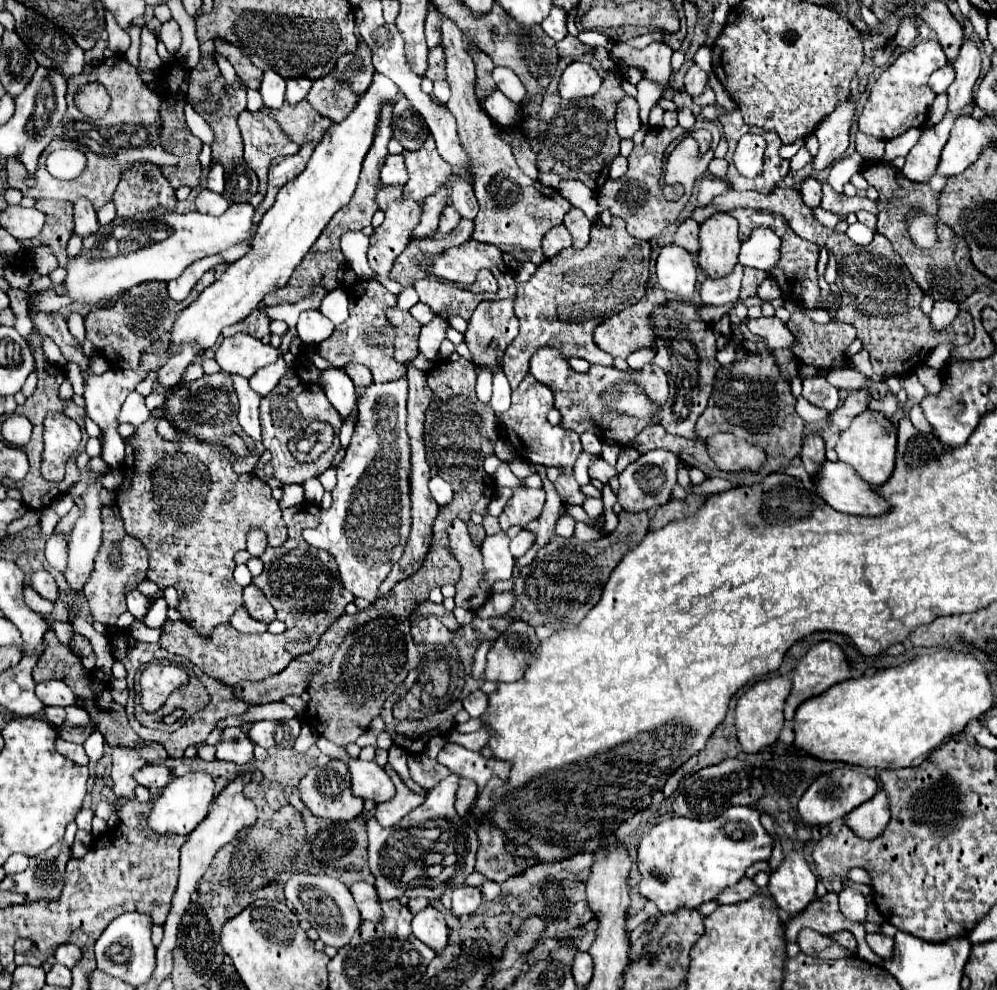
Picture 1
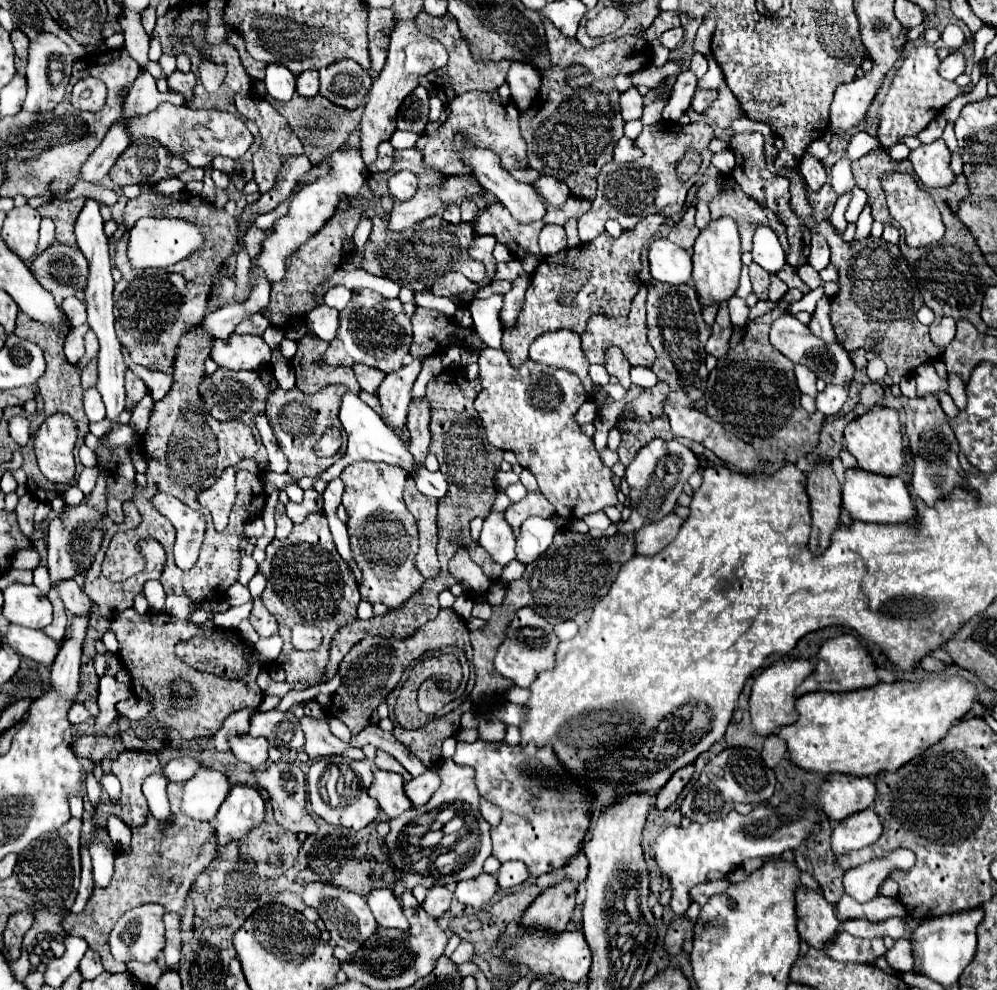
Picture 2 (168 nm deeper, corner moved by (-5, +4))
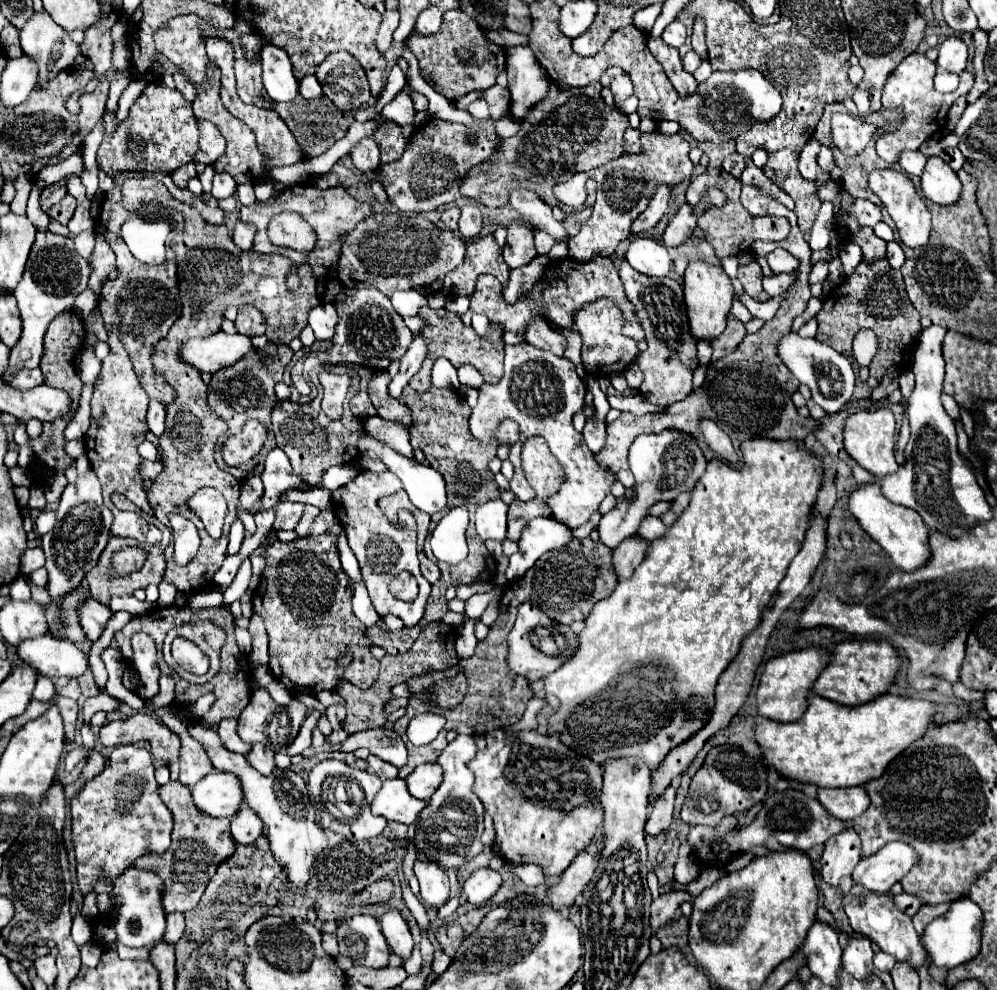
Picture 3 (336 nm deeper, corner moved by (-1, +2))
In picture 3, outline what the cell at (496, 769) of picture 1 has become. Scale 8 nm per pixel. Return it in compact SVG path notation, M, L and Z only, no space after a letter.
M492 730L488 734L488 746L476 752L472 762L468 762L468 768L476 774L474 794L482 800L486 812L494 820L494 850L510 864L532 862L542 868L544 876L560 876L572 864L576 854L580 854L596 838L596 832L602 826L602 768L572 752L558 740L556 734L542 736L532 730L504 734L504 730Z

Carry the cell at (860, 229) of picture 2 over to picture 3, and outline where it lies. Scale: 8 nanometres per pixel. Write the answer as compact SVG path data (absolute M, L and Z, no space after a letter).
M844 240L844 246L840 248L840 260L844 266L844 274L848 276L856 268L856 264L862 260L860 246L856 244L856 240Z

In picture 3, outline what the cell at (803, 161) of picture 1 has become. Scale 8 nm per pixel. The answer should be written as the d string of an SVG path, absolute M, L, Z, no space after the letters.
M822 146L820 148L820 154L818 154L818 166L824 170L824 172L830 172L832 166L834 166L834 158L832 158L832 152L828 146Z

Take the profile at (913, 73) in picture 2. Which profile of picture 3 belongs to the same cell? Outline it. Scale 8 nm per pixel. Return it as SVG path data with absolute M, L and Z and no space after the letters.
M914 52L906 56L898 64L898 68L888 76L884 84L882 106L888 110L896 110L896 108L902 110L902 124L894 132L886 132L876 140L876 152L882 160L892 164L898 160L898 154L902 150L918 150L924 140L940 132L946 126L946 114L954 104L954 100L968 94L974 84L972 72L964 71L959 74L960 83L954 92L940 94L934 88L934 74L936 74L936 64L928 60L922 52Z

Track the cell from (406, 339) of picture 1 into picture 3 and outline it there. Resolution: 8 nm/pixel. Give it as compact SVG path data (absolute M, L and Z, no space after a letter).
M428 306L420 308L418 316L426 322L426 326L418 332L420 336L424 336L424 342L428 344L428 358L426 364L436 362L440 356L448 358L456 368L460 364L472 364L474 368L480 370L480 374L484 376L486 382L496 384L504 372L502 368L502 360L504 360L504 342L502 342L502 328L498 324L494 326L494 338L482 338L474 332L472 326L464 326L458 318L458 314L448 312L448 310L430 310Z

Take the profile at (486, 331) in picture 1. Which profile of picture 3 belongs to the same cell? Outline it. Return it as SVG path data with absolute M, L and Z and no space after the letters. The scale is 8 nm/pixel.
M536 256L528 266L510 270L508 286L502 292L504 302L514 304L524 292L528 292L528 288L532 288L534 282L538 282L538 278L544 274L546 264L548 264L548 256Z

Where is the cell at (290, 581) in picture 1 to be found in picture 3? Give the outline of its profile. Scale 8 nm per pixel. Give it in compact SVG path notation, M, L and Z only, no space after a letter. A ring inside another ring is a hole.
M332 532L302 538L294 542L272 542L268 546L266 568L262 572L262 580L258 590L252 596L252 608L256 614L264 618L268 636L270 636L270 670L276 680L280 680L292 694L318 694L320 690L334 690L336 680L340 676L348 678L352 684L360 688L370 688L378 678L380 662L370 654L370 640L364 636L366 626L352 612L352 582L348 574L342 570L336 550L336 536ZM344 652L352 654L352 664L348 668L336 666L336 658Z

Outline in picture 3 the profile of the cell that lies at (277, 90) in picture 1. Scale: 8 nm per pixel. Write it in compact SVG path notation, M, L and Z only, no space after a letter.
M266 44L262 56L264 88L274 102L290 102L298 94L298 80L292 74L292 64L282 48Z

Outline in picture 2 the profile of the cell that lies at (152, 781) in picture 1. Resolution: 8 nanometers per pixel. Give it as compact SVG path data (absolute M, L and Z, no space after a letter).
M176 758L168 762L168 766L162 772L164 776L168 776L170 782L186 782L196 774L198 768L200 768L200 762L196 758Z

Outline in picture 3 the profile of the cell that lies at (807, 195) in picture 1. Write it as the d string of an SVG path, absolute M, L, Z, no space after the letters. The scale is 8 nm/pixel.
M814 138L802 148L800 160L798 160L798 170L800 170L802 178L806 178L806 180L816 180L818 178L818 172L820 172L820 166L816 164L818 152L820 152L820 142L814 140Z

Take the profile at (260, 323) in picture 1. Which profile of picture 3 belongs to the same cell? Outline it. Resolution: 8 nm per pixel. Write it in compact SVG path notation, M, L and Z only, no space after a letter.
M240 306L236 318L236 330L246 336L260 336L266 332L266 320L254 306Z

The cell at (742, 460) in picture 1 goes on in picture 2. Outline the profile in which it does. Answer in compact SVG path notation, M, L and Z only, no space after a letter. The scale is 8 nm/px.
M658 280L646 282L648 288L648 340L652 342L652 348L656 352L656 362L652 364L652 372L658 376L658 380L666 382L670 392L666 398L666 414L670 418L672 432L676 436L694 440L704 444L708 450L712 450L724 464L738 468L740 472L748 474L754 472L758 458L752 446L748 446L744 440L736 438L734 434L728 434L714 418L706 416L704 412L698 412L692 402L696 402L704 394L704 386L708 380L708 370L704 366L706 360L706 340L710 336L710 326L702 322L700 304L696 298L696 292L688 284L664 284Z

